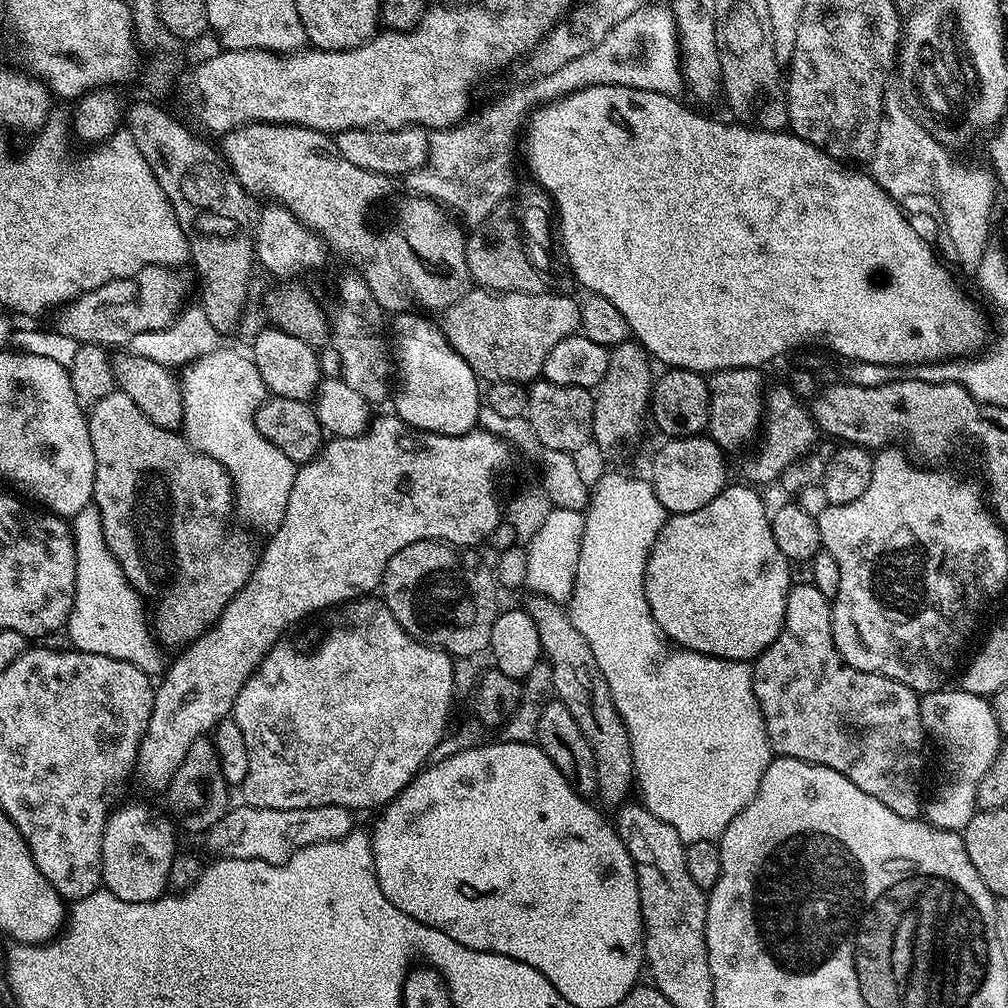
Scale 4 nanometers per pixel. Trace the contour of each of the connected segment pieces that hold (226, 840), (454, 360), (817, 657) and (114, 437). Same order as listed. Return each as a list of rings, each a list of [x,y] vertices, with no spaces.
[[[314,806],[294,810],[269,808],[229,807],[223,818],[206,832],[208,844],[217,857],[225,860],[261,860],[284,864],[298,850],[321,842],[334,842],[354,831],[353,809],[342,806]]]
[[[405,310],[395,313],[390,320],[390,343],[394,353],[394,368],[400,372],[400,385],[395,385],[396,398],[395,415],[399,416],[409,428],[417,432],[437,432],[443,436],[465,436],[477,427],[479,410],[482,405],[482,384],[476,372],[450,346],[444,337],[444,329],[419,311]]]
[[[812,583],[792,584],[789,587],[784,625],[778,634],[778,638],[774,638],[772,645],[762,655],[757,656],[752,664],[752,685],[754,686],[754,698],[758,698],[762,718],[766,722],[768,741],[776,756],[789,756],[802,762],[826,766],[830,770],[838,770],[838,774],[850,778],[850,782],[854,782],[854,786],[858,786],[858,790],[866,790],[866,794],[870,794],[870,798],[878,798],[878,802],[882,802],[882,806],[890,806],[890,810],[894,810],[894,814],[902,814],[902,818],[910,818],[911,820],[917,819],[921,815],[920,775],[924,772],[924,740],[926,744],[926,733],[920,721],[920,696],[913,688],[902,682],[878,674],[854,670],[848,664],[845,664],[844,659],[840,657],[834,646],[832,606],[829,597],[821,594]]]
[[[119,390],[106,394],[102,402],[98,402],[87,413],[88,429],[90,430],[90,446],[94,446],[94,494],[92,495],[96,509],[100,512],[102,522],[102,534],[106,546],[114,554],[114,558],[122,566],[124,577],[132,583],[133,588],[140,593],[145,601],[150,602],[151,623],[154,625],[154,636],[165,649],[176,648],[193,644],[206,631],[216,623],[216,620],[226,610],[226,606],[246,586],[251,578],[252,572],[256,569],[258,561],[258,544],[247,536],[247,531],[239,527],[232,528],[234,516],[234,485],[232,476],[218,462],[202,454],[198,449],[193,448],[179,431],[171,432],[162,426],[154,426],[138,406],[134,406],[133,400],[125,392]]]

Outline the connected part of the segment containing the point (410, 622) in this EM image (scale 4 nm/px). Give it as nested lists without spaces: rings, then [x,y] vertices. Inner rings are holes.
[[[423,540],[398,550],[398,554],[390,558],[384,571],[382,599],[390,614],[398,618],[401,626],[415,640],[421,640],[432,648],[440,648],[453,658],[476,656],[480,651],[485,651],[490,642],[490,630],[494,630],[498,615],[493,569],[489,565],[487,568],[483,558],[476,552],[479,551],[471,547],[458,548],[454,544],[445,544],[438,540]]]

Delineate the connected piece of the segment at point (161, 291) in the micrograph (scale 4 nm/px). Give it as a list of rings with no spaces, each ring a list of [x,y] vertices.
[[[151,264],[133,276],[118,278],[84,292],[57,311],[55,331],[79,344],[100,344],[107,348],[129,345],[137,334],[165,329],[181,313],[188,299],[188,276],[163,264]]]

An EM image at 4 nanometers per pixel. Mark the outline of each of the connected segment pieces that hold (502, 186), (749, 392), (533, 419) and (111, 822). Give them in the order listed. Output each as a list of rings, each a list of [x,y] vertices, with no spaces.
[[[649,6],[638,10],[623,19],[589,53],[574,58],[549,76],[535,77],[525,88],[512,89],[476,117],[473,115],[453,128],[433,131],[428,138],[426,162],[406,177],[406,183],[412,187],[409,189],[417,196],[436,201],[465,225],[482,223],[514,191],[512,179],[516,176],[518,141],[533,111],[572,92],[603,84],[630,86],[674,97],[681,95],[684,77],[680,75],[680,42],[671,7]]]
[[[727,368],[721,372],[711,373],[708,380],[708,393],[712,397],[710,398],[707,435],[711,436],[712,441],[724,449],[725,453],[732,454],[732,452],[738,451],[743,444],[750,443],[749,445],[751,445],[761,431],[766,395],[766,383],[764,384],[762,373],[760,368]]]
[[[540,378],[528,388],[526,417],[530,426],[534,426],[534,434],[543,448],[576,454],[592,440],[595,401],[595,395],[587,388],[558,386],[558,382]]]
[[[126,806],[109,813],[104,825],[101,885],[119,901],[150,902],[165,895],[170,865],[178,854],[177,827],[163,811],[148,806]]]

